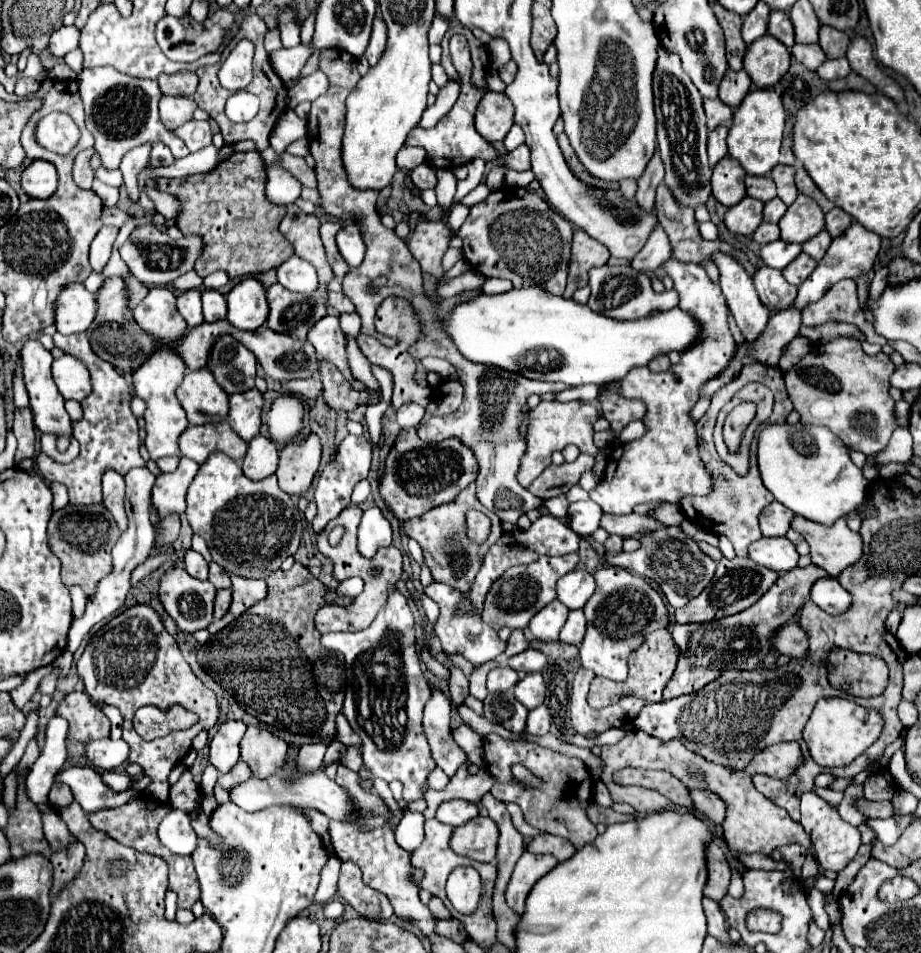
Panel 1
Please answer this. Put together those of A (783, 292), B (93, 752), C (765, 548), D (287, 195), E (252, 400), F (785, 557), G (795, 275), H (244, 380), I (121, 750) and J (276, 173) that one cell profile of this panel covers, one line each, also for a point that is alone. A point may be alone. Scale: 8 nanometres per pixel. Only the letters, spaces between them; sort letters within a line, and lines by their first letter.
A
B I
C F
D J
E
G
H

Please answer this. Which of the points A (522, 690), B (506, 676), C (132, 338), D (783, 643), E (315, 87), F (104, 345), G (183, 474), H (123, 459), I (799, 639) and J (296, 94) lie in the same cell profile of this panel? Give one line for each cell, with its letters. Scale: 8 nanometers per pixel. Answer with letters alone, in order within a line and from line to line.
A
B
C F
D I
E J
G
H

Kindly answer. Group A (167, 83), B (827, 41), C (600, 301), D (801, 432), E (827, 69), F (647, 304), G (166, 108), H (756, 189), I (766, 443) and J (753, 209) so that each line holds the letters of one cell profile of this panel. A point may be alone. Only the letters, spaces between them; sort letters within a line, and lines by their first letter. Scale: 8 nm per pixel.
A
B
C F
D I
E
G
H
J

